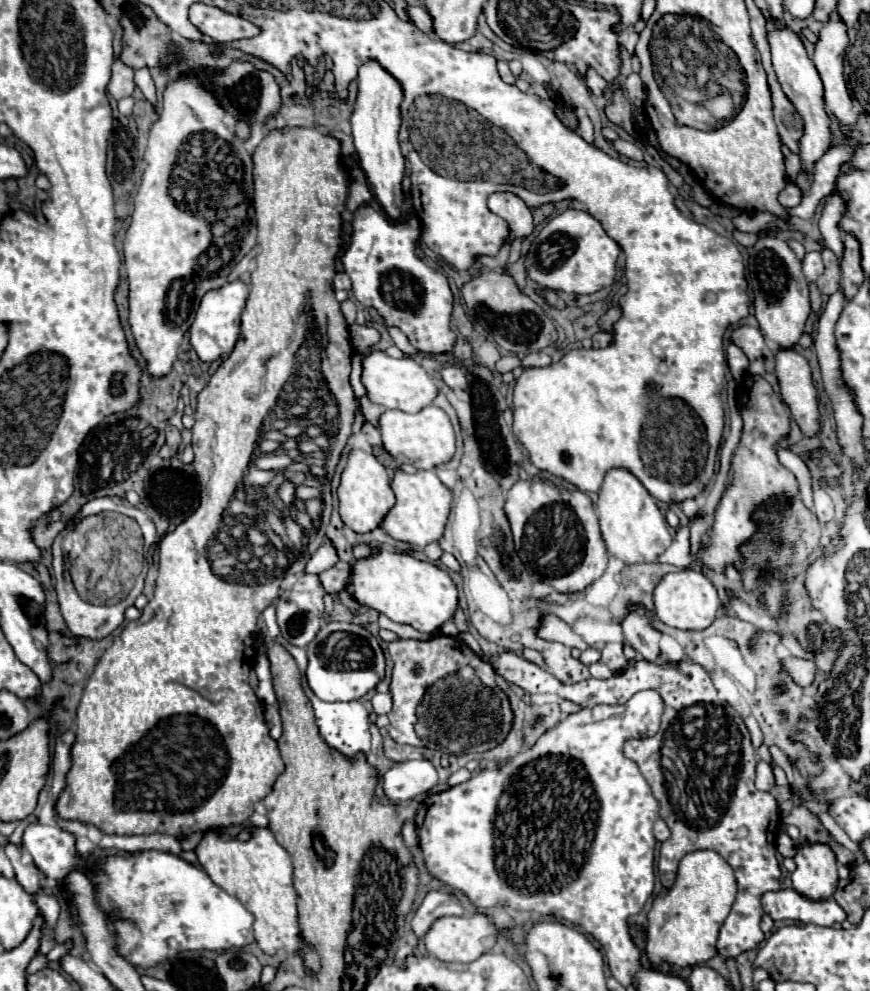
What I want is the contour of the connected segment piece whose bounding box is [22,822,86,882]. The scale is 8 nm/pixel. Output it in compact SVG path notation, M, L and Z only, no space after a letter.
M40 822L28 824L22 836L22 848L32 856L40 872L56 882L62 880L70 868L78 866L86 870L74 852L74 836L58 826L44 826Z

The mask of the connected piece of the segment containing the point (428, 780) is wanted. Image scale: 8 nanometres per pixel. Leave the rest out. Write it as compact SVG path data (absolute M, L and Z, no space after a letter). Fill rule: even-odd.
M410 760L394 764L382 776L382 788L394 802L412 800L418 794L430 792L438 784L436 768L428 760Z

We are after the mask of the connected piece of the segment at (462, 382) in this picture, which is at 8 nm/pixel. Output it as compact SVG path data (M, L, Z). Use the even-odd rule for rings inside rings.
M446 366L442 370L442 380L446 386L450 386L452 390L460 388L460 390L466 390L468 388L468 376L464 370L460 368L454 368L454 366Z

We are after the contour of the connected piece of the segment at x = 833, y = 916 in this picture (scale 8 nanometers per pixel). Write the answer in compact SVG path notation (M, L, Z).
M792 888L766 892L762 896L762 908L772 920L796 920L818 926L832 926L834 922L846 920L846 912L836 904L834 898L814 902L806 900Z

